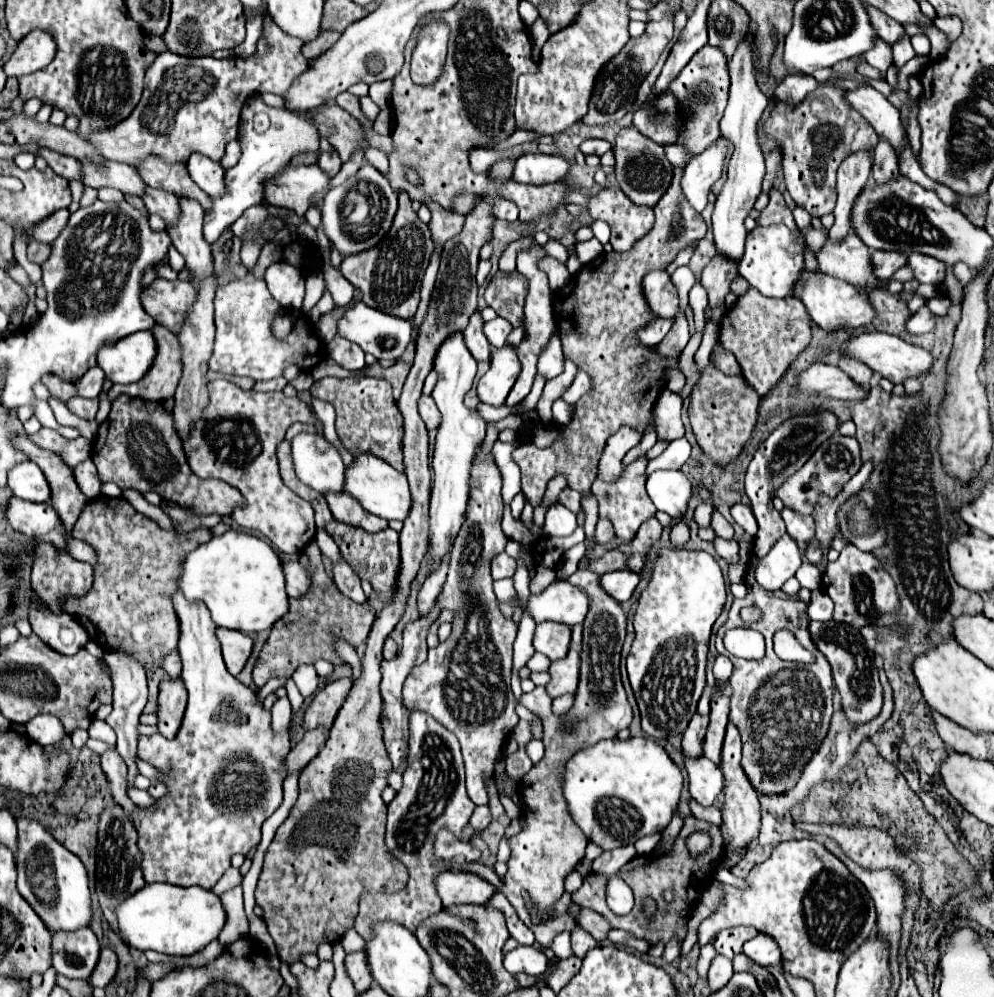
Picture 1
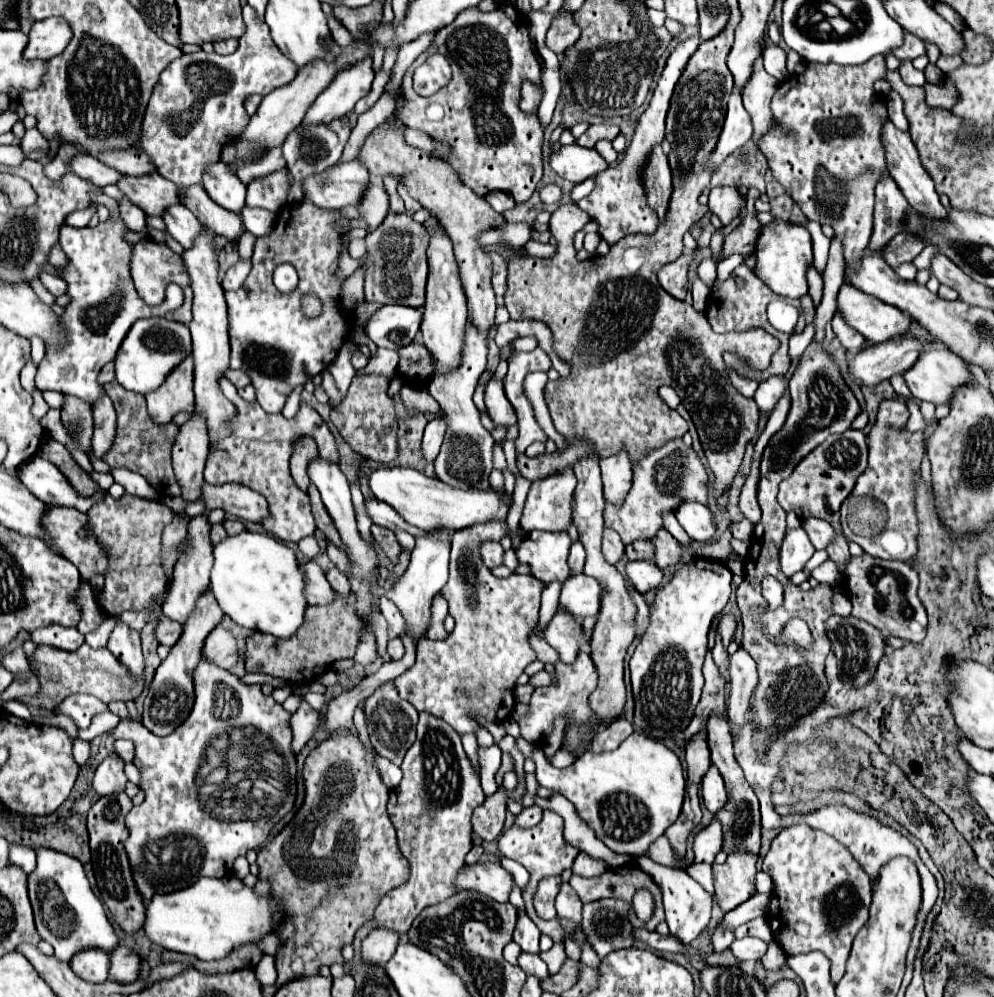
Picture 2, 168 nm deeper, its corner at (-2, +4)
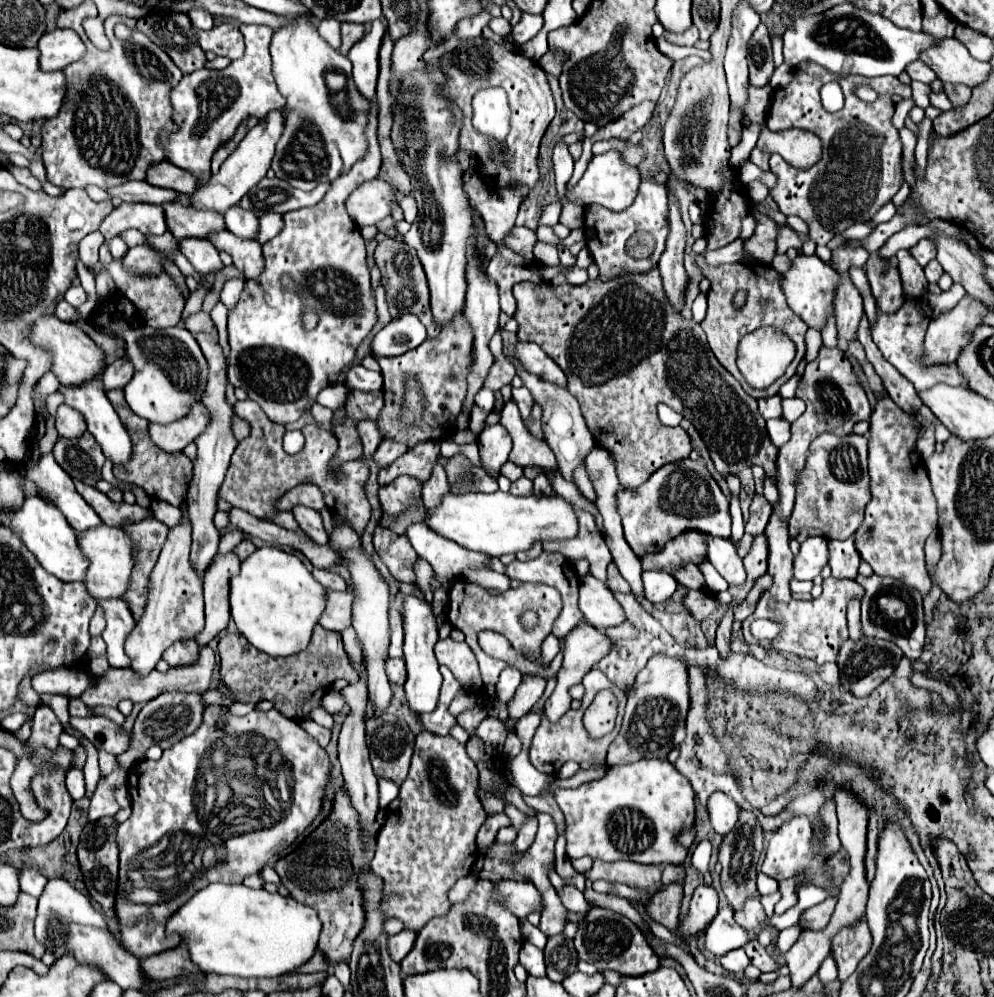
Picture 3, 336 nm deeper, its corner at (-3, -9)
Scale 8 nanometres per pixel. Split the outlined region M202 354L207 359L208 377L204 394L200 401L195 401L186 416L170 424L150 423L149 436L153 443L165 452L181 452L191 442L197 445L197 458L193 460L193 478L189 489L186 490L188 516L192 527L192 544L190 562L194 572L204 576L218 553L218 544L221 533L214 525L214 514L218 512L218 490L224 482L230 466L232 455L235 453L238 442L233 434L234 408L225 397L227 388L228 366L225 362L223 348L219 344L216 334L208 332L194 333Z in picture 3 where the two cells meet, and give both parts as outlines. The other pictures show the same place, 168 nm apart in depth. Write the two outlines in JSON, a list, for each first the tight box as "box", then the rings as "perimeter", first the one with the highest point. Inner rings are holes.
[{"box":[186,332,238,576],"perimeter":[[[208,332],[194,333],[195,341],[198,341],[202,354],[207,359],[208,377],[207,384],[200,402],[208,410],[210,419],[205,431],[196,440],[197,458],[193,460],[193,478],[189,489],[186,490],[188,516],[192,527],[192,544],[190,549],[190,562],[194,572],[204,576],[205,571],[211,566],[218,553],[218,544],[221,533],[214,525],[214,514],[218,512],[218,490],[224,482],[227,470],[230,466],[232,455],[235,453],[238,442],[233,434],[234,408],[225,397],[227,388],[228,366],[225,362],[223,348],[219,344],[216,334]]]},{"box":[149,401,209,452],"perimeter":[[[195,401],[186,416],[170,424],[150,423],[149,436],[153,443],[165,452],[181,452],[205,431],[209,424],[209,413],[204,404]]]}]

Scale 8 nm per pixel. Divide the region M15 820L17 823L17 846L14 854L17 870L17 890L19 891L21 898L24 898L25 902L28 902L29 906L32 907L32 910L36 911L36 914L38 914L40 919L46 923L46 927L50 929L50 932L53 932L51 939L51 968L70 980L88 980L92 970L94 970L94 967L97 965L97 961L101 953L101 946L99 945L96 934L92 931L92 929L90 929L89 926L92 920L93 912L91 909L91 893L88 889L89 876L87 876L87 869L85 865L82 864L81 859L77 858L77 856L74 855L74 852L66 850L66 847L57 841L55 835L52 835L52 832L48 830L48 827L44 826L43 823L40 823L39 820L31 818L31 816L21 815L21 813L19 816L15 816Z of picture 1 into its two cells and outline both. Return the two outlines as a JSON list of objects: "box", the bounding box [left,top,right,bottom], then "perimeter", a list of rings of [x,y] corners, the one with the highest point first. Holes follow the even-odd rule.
[{"box":[15,814,92,932],"perimeter":[[[19,814],[19,816],[15,816],[15,820],[17,823],[17,846],[15,849],[15,864],[17,870],[17,890],[19,891],[21,898],[24,898],[25,902],[28,902],[29,906],[32,907],[32,910],[36,911],[36,914],[46,923],[46,927],[50,929],[50,932],[56,931],[77,931],[80,927],[89,926],[92,920],[92,909],[91,909],[91,896],[89,891],[87,869],[85,865],[82,864],[81,859],[77,858],[74,855],[74,852],[66,850],[66,847],[62,845],[59,841],[56,840],[55,835],[52,835],[52,832],[48,830],[48,827],[44,826],[43,823],[40,823],[39,820],[31,818],[31,816],[24,816]]]},{"box":[51,926,101,980],"perimeter":[[[90,926],[80,927],[77,931],[56,931],[53,932],[51,939],[51,968],[60,975],[72,980],[88,980],[97,965],[101,953],[96,934]]]}]

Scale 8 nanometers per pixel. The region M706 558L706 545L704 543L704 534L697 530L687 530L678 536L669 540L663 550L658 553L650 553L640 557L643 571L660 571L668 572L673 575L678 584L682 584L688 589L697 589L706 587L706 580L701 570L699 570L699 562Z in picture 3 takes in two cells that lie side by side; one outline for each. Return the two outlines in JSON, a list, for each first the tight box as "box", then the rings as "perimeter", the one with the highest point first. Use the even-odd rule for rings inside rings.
[{"box":[640,530,706,574],"perimeter":[[[687,530],[669,540],[663,550],[640,557],[643,571],[660,571],[672,574],[686,564],[699,565],[706,558],[704,534],[697,530]]]},{"box":[672,564,706,590],"perimeter":[[[686,564],[683,568],[673,571],[672,575],[675,581],[685,586],[685,588],[700,590],[706,587],[705,577],[699,570],[698,565]]]}]

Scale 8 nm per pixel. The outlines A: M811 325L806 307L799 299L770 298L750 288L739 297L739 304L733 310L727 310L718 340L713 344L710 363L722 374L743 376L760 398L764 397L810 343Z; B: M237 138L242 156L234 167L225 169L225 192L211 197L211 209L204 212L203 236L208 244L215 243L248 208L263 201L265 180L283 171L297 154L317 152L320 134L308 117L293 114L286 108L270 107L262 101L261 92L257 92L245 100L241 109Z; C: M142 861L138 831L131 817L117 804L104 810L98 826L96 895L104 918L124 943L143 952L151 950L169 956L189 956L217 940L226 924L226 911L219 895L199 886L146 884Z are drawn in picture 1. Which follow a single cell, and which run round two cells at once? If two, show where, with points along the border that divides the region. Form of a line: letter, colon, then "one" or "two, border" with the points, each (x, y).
A: two, border (718, 340), (735, 357), (741, 375)
B: one
C: two, border (147, 884), (132, 892), (114, 909), (116, 929), (119, 933)

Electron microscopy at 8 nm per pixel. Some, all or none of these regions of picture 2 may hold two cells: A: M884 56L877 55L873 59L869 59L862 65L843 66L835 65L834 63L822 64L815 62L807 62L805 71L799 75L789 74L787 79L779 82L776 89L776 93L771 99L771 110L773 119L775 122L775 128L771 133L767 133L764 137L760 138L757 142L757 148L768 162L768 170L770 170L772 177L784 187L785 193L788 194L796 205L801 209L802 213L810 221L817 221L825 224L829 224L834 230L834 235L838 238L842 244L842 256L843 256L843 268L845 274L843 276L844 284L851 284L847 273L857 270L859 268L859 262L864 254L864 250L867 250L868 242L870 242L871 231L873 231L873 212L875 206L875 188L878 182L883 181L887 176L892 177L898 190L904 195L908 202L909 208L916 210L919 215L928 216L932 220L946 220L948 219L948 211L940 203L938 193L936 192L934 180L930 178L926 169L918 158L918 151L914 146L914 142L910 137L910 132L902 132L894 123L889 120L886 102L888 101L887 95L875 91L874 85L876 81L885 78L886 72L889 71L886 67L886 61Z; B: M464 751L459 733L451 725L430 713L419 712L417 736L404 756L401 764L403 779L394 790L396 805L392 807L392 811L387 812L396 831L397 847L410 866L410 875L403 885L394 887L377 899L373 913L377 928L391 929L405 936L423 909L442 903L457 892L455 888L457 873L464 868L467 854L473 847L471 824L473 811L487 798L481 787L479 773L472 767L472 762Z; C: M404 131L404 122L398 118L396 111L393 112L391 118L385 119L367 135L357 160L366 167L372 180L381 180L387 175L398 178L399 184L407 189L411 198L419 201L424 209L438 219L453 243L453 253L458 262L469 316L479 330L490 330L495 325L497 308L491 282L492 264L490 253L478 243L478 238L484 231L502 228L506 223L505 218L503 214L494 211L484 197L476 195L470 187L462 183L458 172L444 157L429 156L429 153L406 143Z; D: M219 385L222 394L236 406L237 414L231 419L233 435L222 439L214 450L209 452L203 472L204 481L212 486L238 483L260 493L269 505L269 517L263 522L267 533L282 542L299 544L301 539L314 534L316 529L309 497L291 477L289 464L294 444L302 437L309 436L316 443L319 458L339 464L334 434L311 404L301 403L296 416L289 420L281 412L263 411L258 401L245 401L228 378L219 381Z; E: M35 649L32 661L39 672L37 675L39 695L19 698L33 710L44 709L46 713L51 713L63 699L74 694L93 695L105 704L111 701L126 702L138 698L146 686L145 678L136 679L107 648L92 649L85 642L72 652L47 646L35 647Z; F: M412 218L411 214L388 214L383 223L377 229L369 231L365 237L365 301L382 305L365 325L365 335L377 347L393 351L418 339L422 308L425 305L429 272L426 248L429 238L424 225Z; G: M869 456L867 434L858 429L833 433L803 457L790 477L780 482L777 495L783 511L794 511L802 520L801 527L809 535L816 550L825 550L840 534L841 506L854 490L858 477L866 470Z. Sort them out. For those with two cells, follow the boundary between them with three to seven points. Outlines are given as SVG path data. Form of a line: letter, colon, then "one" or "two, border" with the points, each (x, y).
A: two, border (888, 119), (883, 125), (881, 134), (889, 175)
B: one
C: one
D: one
E: one
F: two, border (382, 306), (384, 304), (403, 304), (421, 309)
G: two, border (802, 520), (808, 517), (817, 517), (837, 527)

